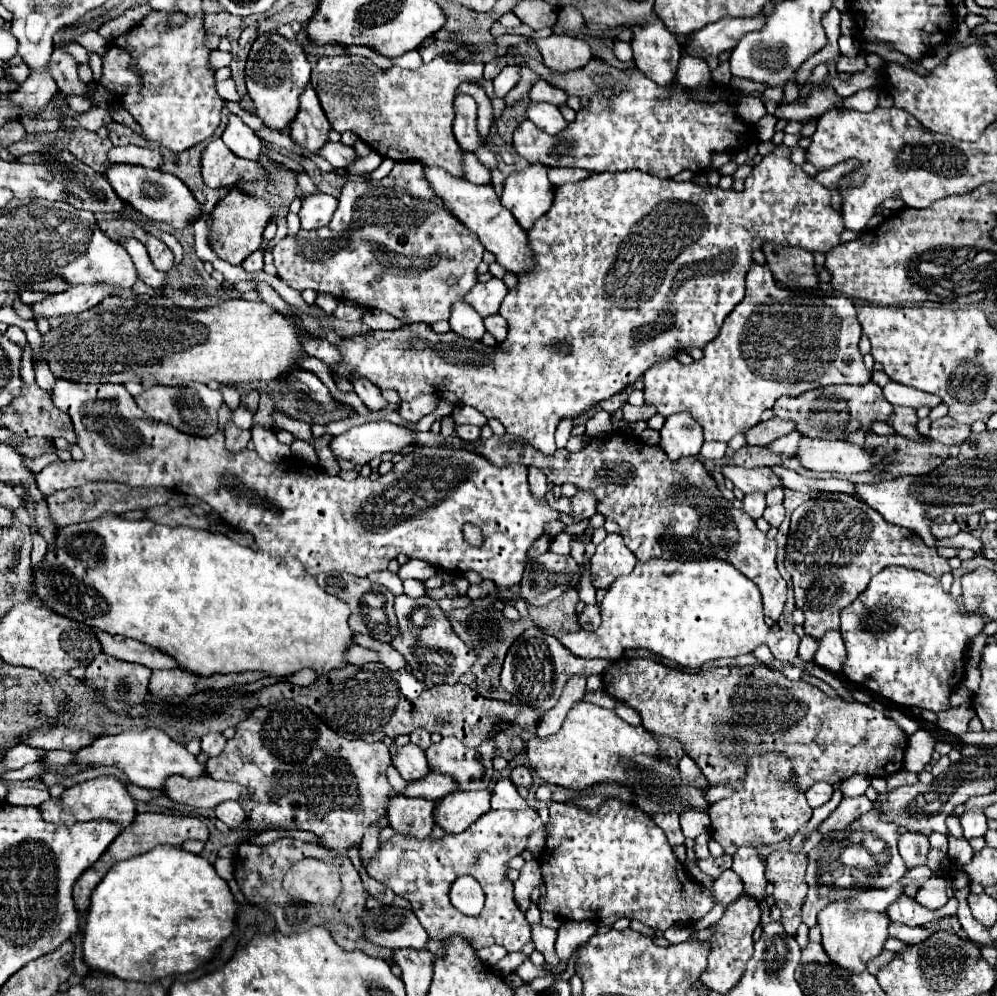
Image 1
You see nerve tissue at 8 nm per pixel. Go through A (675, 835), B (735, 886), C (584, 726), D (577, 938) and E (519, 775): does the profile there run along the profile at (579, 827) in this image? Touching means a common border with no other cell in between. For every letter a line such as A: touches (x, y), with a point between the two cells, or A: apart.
A: touches (661, 829)
B: touches (714, 894)
C: touches (641, 809)
D: touches (580, 920)
E: apart

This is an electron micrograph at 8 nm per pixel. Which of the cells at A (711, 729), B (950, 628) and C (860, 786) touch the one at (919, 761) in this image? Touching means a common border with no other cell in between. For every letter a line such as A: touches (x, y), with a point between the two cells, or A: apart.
A: touches (904, 752)
B: apart
C: apart

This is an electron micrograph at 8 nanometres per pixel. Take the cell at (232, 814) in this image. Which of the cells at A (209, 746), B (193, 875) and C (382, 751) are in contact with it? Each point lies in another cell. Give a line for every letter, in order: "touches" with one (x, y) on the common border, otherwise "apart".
A: apart
B: apart
C: touches (244, 812)

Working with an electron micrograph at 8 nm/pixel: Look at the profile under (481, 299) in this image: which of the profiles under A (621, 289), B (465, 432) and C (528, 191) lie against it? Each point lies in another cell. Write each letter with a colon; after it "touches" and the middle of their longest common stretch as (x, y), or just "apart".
A: touches (502, 300)
B: apart
C: apart

